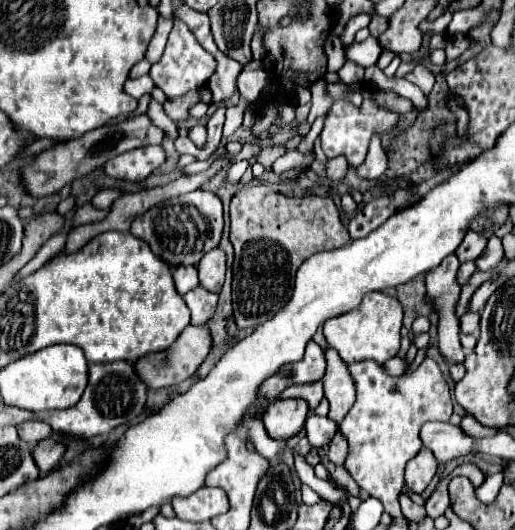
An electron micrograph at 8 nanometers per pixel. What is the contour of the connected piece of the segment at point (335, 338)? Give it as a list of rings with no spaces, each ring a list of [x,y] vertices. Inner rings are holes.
[[[377,291],[377,293],[367,293],[357,309],[325,321],[323,333],[325,333],[329,347],[333,347],[345,363],[371,359],[383,365],[385,361],[395,357],[399,351],[401,319],[403,319],[403,309],[399,301],[395,297],[389,297]]]

